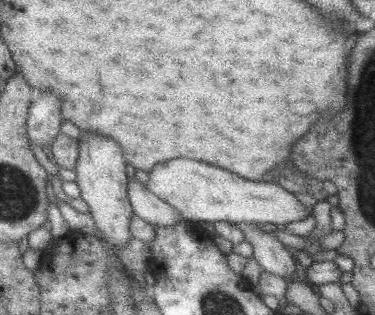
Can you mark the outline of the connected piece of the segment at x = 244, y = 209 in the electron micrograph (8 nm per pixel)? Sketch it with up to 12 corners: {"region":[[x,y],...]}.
{"region":[[198,160],[145,184],[184,220],[284,224],[312,201]]}

